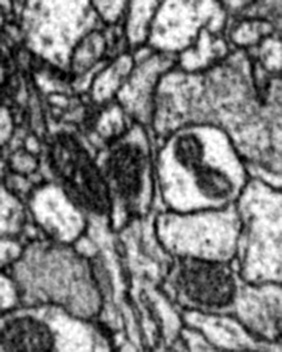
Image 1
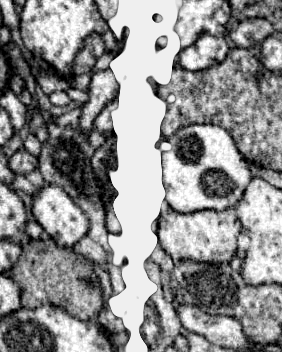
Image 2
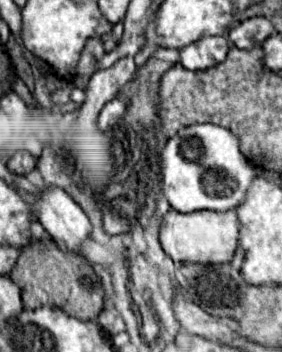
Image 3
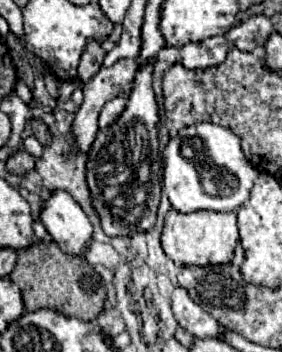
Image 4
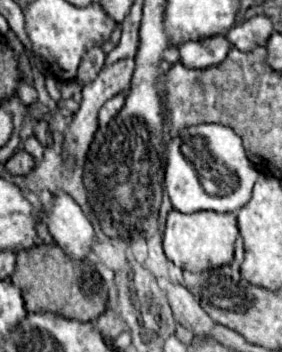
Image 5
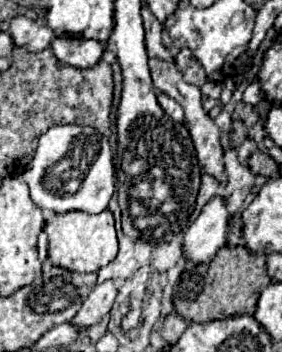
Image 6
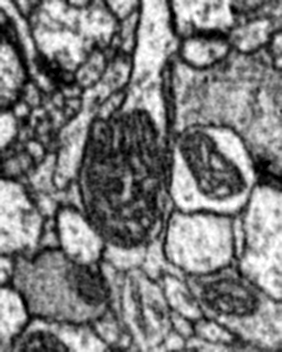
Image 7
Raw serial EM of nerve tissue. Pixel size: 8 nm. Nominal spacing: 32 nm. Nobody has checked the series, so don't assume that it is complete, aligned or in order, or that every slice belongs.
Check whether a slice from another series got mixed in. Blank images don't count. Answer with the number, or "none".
none

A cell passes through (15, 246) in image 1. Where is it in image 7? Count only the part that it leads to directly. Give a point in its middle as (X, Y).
(2, 270)

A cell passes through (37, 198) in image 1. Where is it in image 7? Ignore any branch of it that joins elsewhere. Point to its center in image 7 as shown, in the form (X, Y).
(82, 244)

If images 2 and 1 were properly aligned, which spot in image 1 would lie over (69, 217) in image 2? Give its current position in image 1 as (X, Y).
(69, 217)

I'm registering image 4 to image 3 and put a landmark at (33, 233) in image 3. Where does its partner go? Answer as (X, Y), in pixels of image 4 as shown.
(33, 233)

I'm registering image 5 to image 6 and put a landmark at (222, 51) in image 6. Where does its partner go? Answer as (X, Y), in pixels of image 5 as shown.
(59, 51)

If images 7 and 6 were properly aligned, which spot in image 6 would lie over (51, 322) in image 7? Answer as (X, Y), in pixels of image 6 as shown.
(230, 322)

